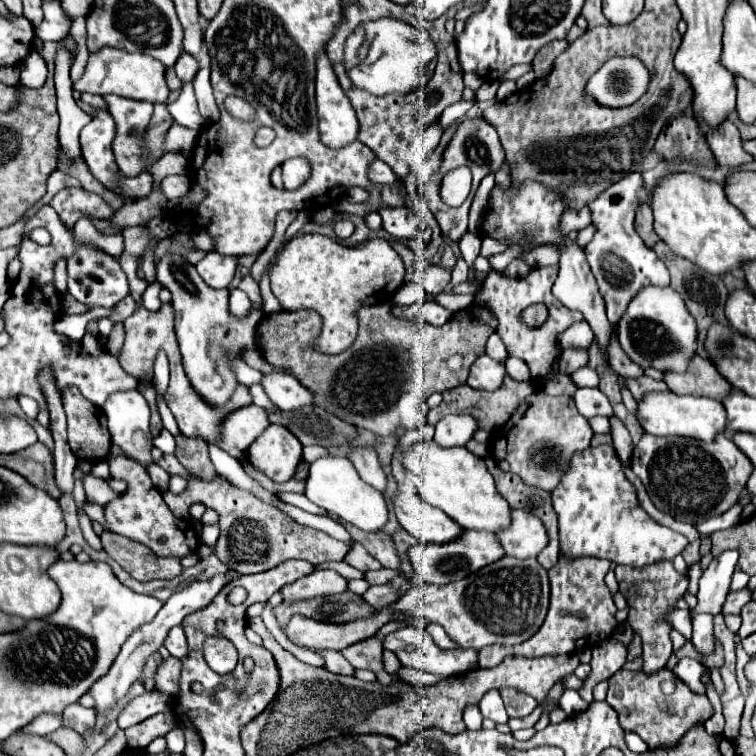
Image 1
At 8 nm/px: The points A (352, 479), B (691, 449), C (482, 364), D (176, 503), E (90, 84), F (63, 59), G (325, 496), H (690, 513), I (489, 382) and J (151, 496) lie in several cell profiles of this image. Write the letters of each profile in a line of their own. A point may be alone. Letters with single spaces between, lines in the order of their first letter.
A G
B H
C I
D
E
F
J

